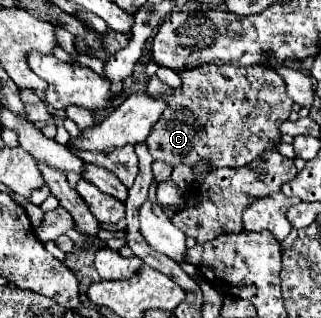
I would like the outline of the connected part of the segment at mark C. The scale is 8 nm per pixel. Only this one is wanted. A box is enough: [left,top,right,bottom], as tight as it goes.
[146,65,294,169]

